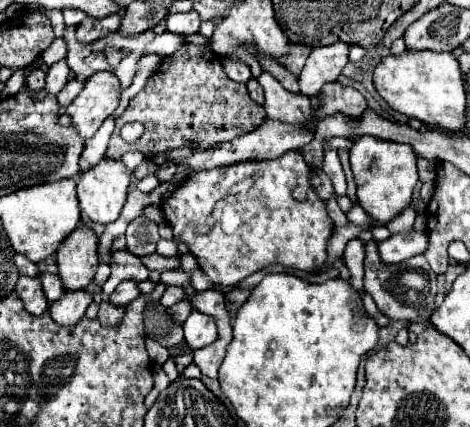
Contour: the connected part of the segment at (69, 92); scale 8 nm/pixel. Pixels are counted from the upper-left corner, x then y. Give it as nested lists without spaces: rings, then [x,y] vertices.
[[[71,78],[71,80],[65,84],[65,88],[57,94],[59,104],[61,104],[61,106],[67,106],[67,104],[81,92],[81,88],[83,88],[83,82],[79,82],[77,78]]]

